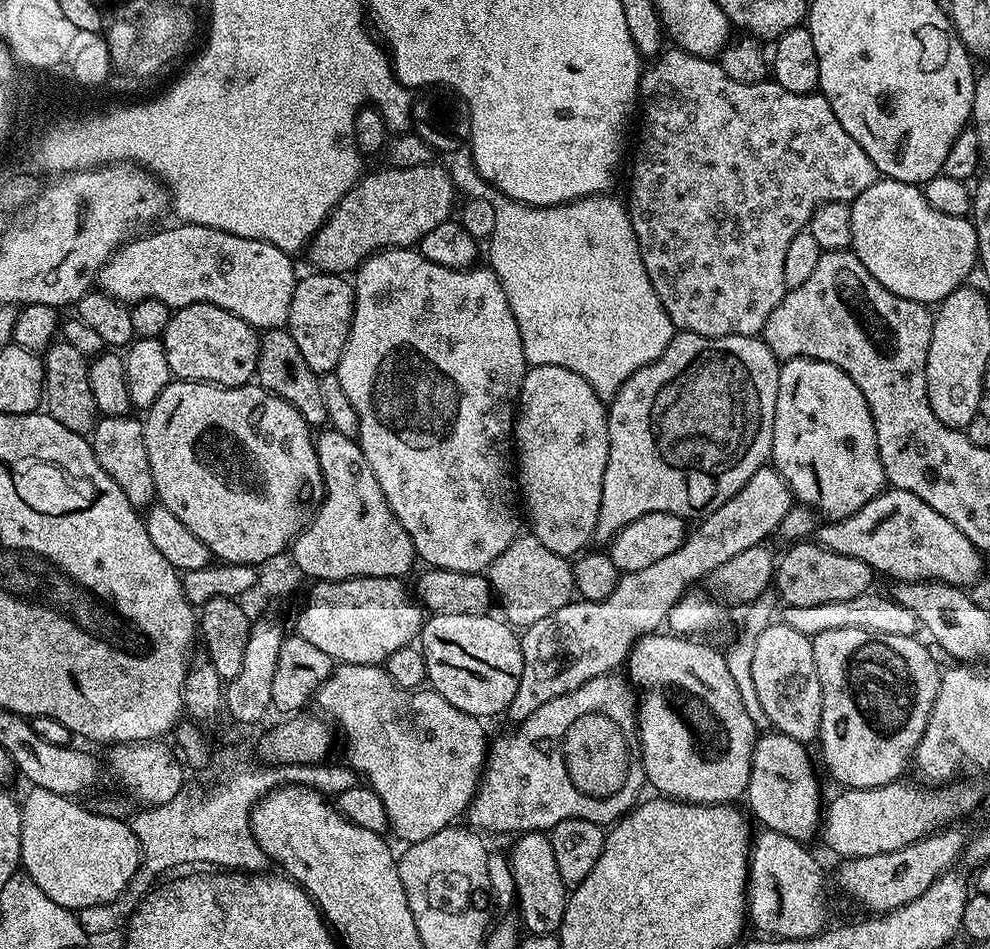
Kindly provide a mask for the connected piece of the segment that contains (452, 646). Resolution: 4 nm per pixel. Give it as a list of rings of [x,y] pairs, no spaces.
[[[432,614],[420,629],[418,647],[426,658],[427,683],[431,691],[442,694],[450,706],[458,706],[458,710],[477,718],[507,713],[510,702],[514,702],[514,694],[518,694],[524,665],[520,636],[511,624],[500,618],[495,620],[492,614]]]

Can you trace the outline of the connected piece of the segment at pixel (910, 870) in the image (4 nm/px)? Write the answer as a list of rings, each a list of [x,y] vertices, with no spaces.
[[[949,826],[941,831],[924,836],[910,846],[902,846],[886,854],[859,856],[853,860],[845,859],[840,868],[840,884],[861,904],[869,908],[872,914],[892,912],[914,902],[918,894],[930,890],[930,886],[944,872],[953,867],[955,860],[961,859],[966,843],[966,836],[959,832],[959,827]]]

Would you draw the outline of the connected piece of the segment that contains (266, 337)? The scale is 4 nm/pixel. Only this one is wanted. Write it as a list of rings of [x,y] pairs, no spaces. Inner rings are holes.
[[[287,327],[269,328],[260,336],[255,379],[267,392],[275,392],[284,400],[289,400],[294,410],[298,410],[298,414],[302,414],[302,418],[306,418],[313,429],[320,430],[328,424],[326,406],[322,403],[320,376],[310,370],[310,366],[306,366],[306,358],[302,358],[302,353]]]

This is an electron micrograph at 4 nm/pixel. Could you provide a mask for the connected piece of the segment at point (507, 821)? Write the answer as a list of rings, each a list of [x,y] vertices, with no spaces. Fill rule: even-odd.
[[[623,675],[596,676],[590,682],[578,686],[578,690],[574,690],[570,694],[562,694],[562,698],[554,698],[554,702],[546,702],[546,706],[538,706],[538,710],[534,710],[534,714],[530,714],[530,718],[519,721],[517,728],[520,729],[513,736],[500,736],[497,740],[495,737],[491,741],[488,749],[488,759],[484,761],[484,775],[480,777],[480,784],[476,788],[476,796],[466,813],[467,823],[473,829],[484,834],[489,834],[488,832],[512,832],[511,834],[547,833],[554,826],[558,826],[558,822],[566,822],[570,818],[582,818],[586,822],[611,826],[620,817],[628,815],[637,801],[641,799],[640,791],[646,788],[646,781],[644,779],[644,764],[640,761],[638,696],[633,685]]]

